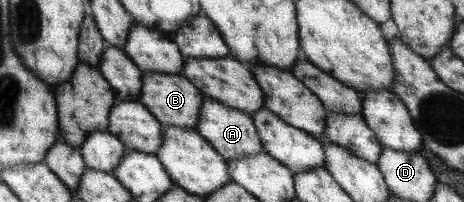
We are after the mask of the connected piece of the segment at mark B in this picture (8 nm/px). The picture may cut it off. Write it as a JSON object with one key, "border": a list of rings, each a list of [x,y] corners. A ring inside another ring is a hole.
{"border":[[[159,72],[142,73],[142,88],[138,101],[161,126],[172,125],[181,129],[195,129],[199,108],[204,97],[202,92],[199,92],[199,89],[182,75]]]}

